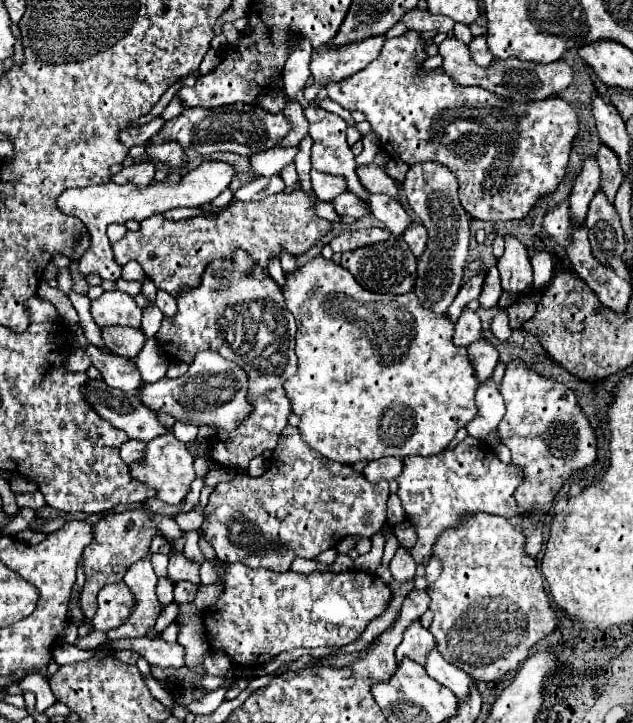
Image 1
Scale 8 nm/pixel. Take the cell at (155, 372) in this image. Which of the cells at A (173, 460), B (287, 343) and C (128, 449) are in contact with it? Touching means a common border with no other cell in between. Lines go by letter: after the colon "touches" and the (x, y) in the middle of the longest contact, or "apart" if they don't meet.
A: apart
B: touches (161, 349)
C: apart

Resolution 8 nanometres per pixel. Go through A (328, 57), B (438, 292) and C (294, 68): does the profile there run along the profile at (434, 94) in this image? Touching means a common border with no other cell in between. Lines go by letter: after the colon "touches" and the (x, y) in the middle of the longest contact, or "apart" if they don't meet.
A: touches (359, 70)
B: touches (457, 181)
C: apart

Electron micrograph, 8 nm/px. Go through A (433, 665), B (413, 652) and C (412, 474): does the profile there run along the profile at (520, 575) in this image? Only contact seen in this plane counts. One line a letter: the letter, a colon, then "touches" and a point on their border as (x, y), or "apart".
A: touches (456, 664)
B: touches (433, 637)
C: touches (461, 519)

